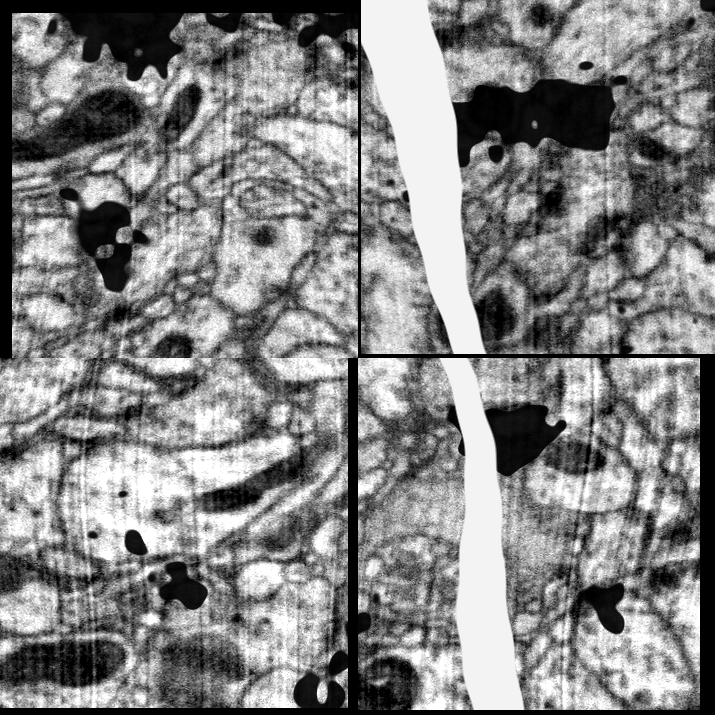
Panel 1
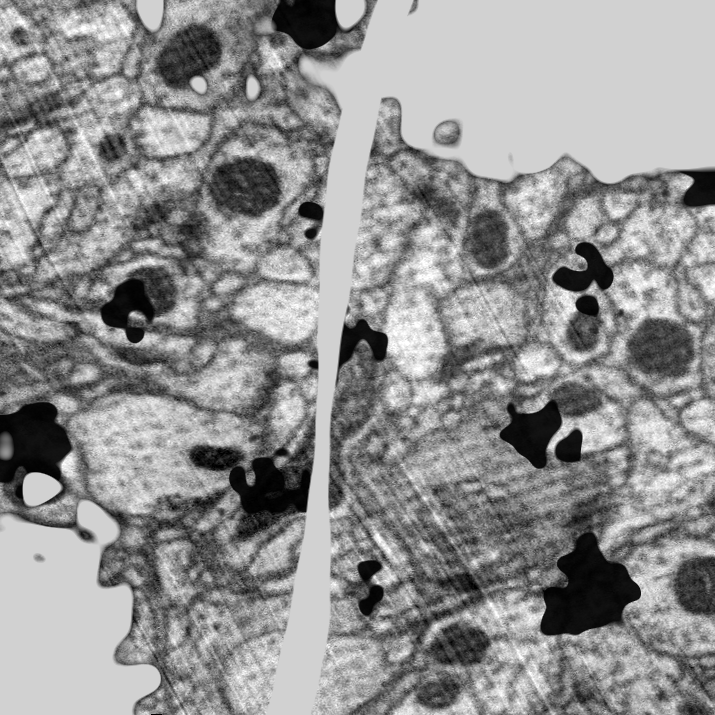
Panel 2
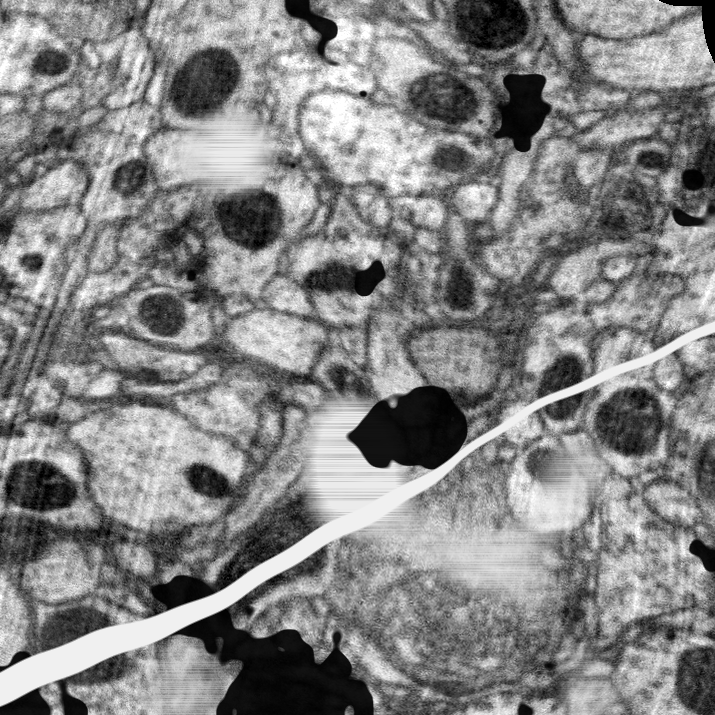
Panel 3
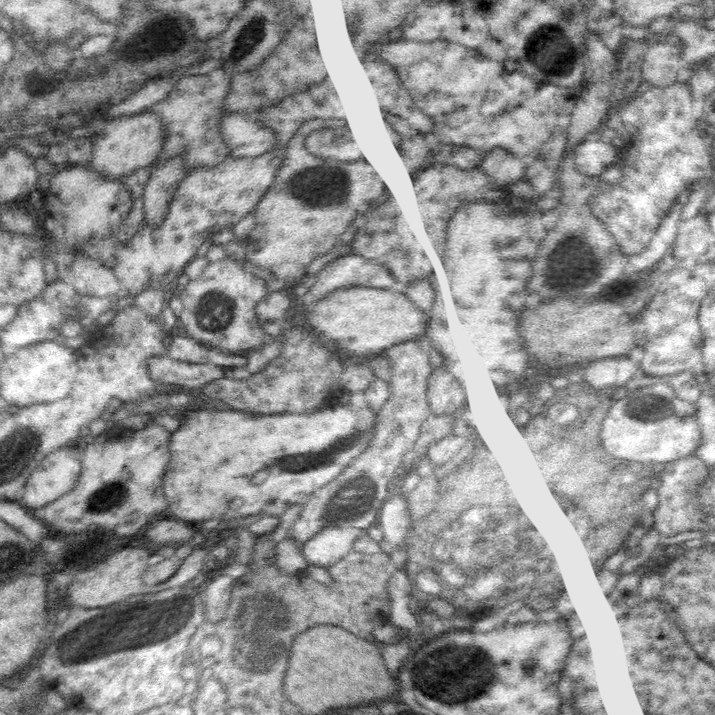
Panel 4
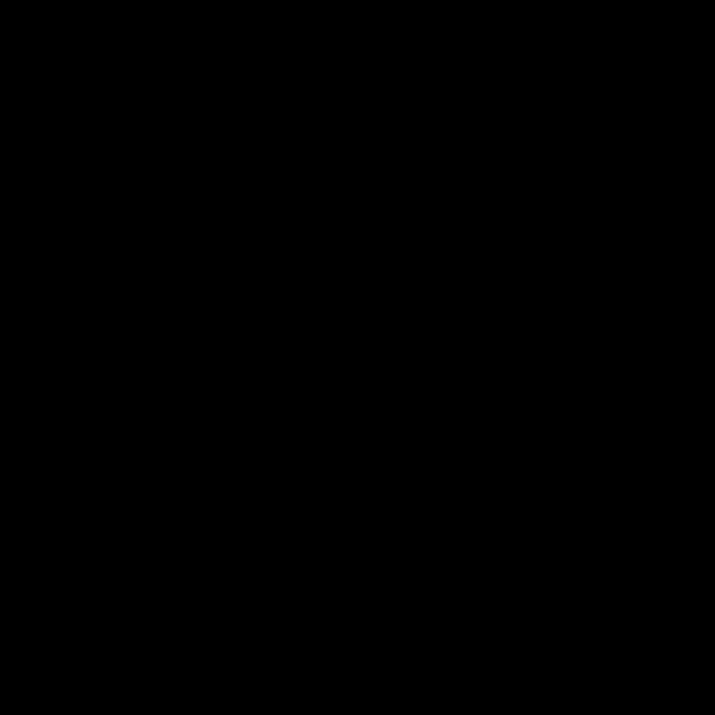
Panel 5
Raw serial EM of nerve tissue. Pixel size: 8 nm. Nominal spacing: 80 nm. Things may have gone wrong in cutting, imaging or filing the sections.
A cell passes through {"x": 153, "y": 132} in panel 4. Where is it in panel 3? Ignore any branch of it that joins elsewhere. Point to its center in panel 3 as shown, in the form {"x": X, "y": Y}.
{"x": 65, "y": 183}

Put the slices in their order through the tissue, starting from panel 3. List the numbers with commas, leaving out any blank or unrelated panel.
3, 2, 4, 1

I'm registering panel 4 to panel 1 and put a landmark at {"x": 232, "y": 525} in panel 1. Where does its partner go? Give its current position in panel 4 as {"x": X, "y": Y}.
{"x": 310, "y": 486}

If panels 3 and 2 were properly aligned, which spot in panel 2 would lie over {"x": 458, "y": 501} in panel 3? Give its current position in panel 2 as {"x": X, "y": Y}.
{"x": 464, "y": 434}

